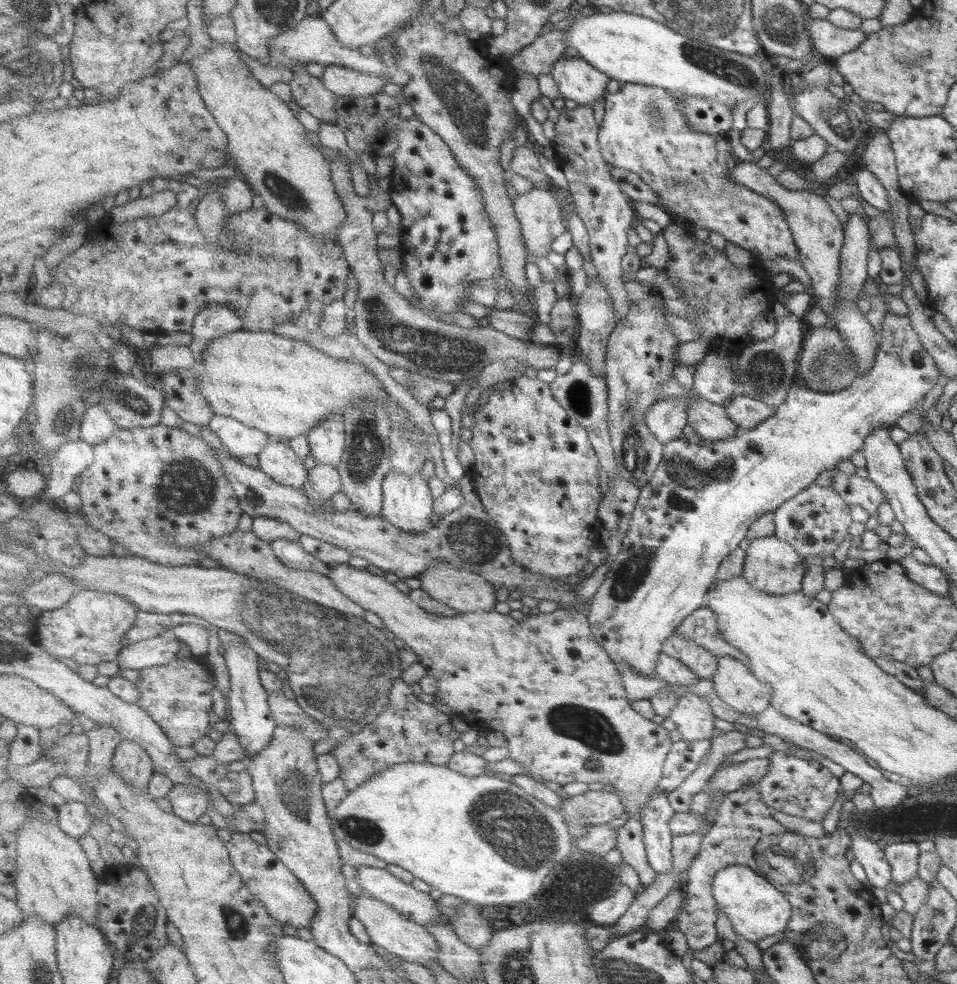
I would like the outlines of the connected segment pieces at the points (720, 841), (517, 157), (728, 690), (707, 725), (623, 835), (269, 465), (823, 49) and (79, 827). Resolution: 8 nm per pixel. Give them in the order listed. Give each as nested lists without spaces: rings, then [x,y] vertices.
[[[747,784],[740,790],[726,793],[725,799],[718,807],[713,826],[703,836],[699,855],[688,870],[690,891],[675,923],[687,934],[692,950],[702,950],[718,942],[715,927],[717,902],[711,893],[714,874],[730,865],[756,868],[754,856],[761,845],[771,843],[779,847],[780,833],[784,832],[784,826],[772,818],[772,809],[760,798],[760,793],[754,784]]]
[[[530,146],[518,147],[514,150],[514,158],[510,166],[516,174],[528,178],[534,184],[534,188],[544,188],[544,190],[553,188],[552,180],[540,164],[539,153],[534,152]]]
[[[725,656],[717,660],[717,676],[712,678],[716,694],[736,712],[747,715],[757,715],[764,712],[764,709],[771,704],[773,690],[767,682],[758,681],[754,674],[750,673],[747,666],[742,662]]]
[[[685,694],[669,716],[678,726],[683,738],[690,742],[712,738],[714,714],[710,702],[699,694]]]
[[[630,820],[619,829],[619,846],[626,863],[631,864],[639,873],[643,888],[654,884],[659,872],[650,864],[644,824],[640,820]]]
[[[273,439],[259,458],[260,468],[278,482],[301,490],[309,484],[311,471],[306,468],[304,459],[289,444]]]
[[[808,17],[807,29],[815,52],[823,60],[836,60],[858,49],[867,37],[860,27],[856,29],[840,28],[834,26],[827,18]]]
[[[66,801],[58,807],[60,813],[60,828],[74,838],[82,838],[92,832],[95,819],[89,806],[82,801]]]

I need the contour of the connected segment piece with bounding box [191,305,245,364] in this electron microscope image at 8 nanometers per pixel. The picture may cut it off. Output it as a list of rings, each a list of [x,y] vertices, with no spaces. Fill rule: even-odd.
[[[228,305],[207,306],[198,316],[194,329],[191,331],[193,341],[191,347],[198,358],[198,364],[203,361],[203,354],[210,343],[226,334],[234,334],[245,329],[245,320],[236,309]]]

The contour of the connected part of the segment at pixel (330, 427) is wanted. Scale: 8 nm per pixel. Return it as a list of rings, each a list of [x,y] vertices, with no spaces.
[[[334,415],[321,422],[308,435],[318,464],[339,467],[343,463],[349,439],[344,415]]]

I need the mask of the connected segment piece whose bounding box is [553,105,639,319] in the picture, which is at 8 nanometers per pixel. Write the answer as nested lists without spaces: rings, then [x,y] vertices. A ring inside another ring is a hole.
[[[579,105],[573,110],[562,112],[557,123],[557,134],[554,141],[554,152],[560,167],[569,181],[570,191],[577,203],[577,210],[586,222],[591,234],[589,250],[598,274],[604,277],[608,290],[615,300],[617,315],[621,319],[633,309],[626,282],[622,279],[624,268],[622,260],[628,254],[630,236],[628,230],[639,221],[634,201],[622,191],[620,184],[614,181],[611,165],[602,152],[600,142],[601,126],[596,120],[592,106]]]

